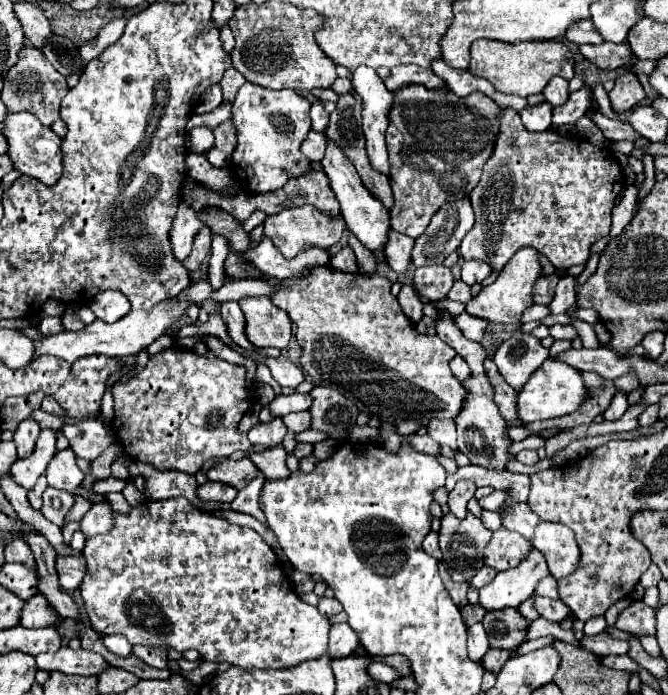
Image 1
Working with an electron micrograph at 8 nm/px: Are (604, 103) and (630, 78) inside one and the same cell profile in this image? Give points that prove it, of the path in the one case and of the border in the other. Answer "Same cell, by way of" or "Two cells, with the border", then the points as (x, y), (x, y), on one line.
Two cells, with the border (609, 94), (610, 103), (612, 103), (612, 109), (614, 109), (615, 112), (628, 112), (630, 110)

